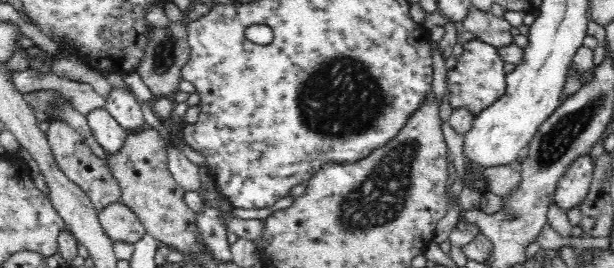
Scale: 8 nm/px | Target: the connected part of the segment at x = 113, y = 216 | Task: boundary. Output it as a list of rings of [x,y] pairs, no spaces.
[[[122,202],[110,204],[97,213],[104,232],[113,242],[134,244],[146,234],[140,219]]]

